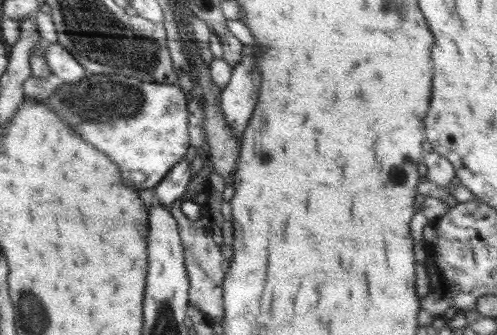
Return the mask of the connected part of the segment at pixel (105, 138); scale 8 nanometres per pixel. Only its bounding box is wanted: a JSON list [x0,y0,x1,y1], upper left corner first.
[42,73,188,191]

